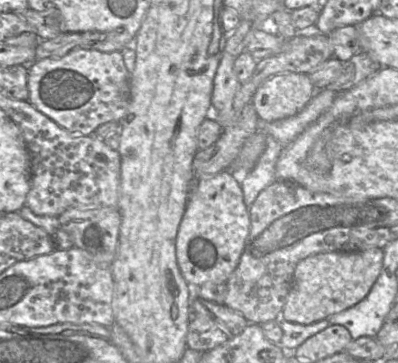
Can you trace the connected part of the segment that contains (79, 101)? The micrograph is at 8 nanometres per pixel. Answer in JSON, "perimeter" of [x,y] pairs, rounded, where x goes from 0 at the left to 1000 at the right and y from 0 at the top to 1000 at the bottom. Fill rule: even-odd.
{"perimeter":[[[191,129],[153,160],[88,165],[63,182],[70,187],[70,278],[183,375],[229,372],[254,342],[299,336],[319,311],[329,270],[327,201],[304,140],[256,143]]]}

